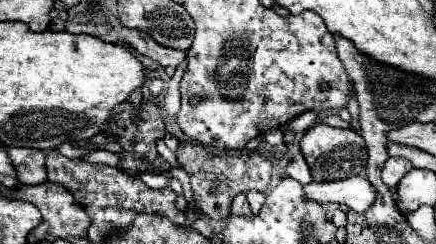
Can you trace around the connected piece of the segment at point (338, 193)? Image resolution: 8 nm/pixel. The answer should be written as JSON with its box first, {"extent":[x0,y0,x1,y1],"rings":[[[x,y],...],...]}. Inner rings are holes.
{"extent":[304,176,376,212],"rings":[[[350,176],[338,182],[310,182],[304,186],[306,198],[318,204],[346,204],[354,212],[364,212],[376,200],[374,186],[362,176]]]}

